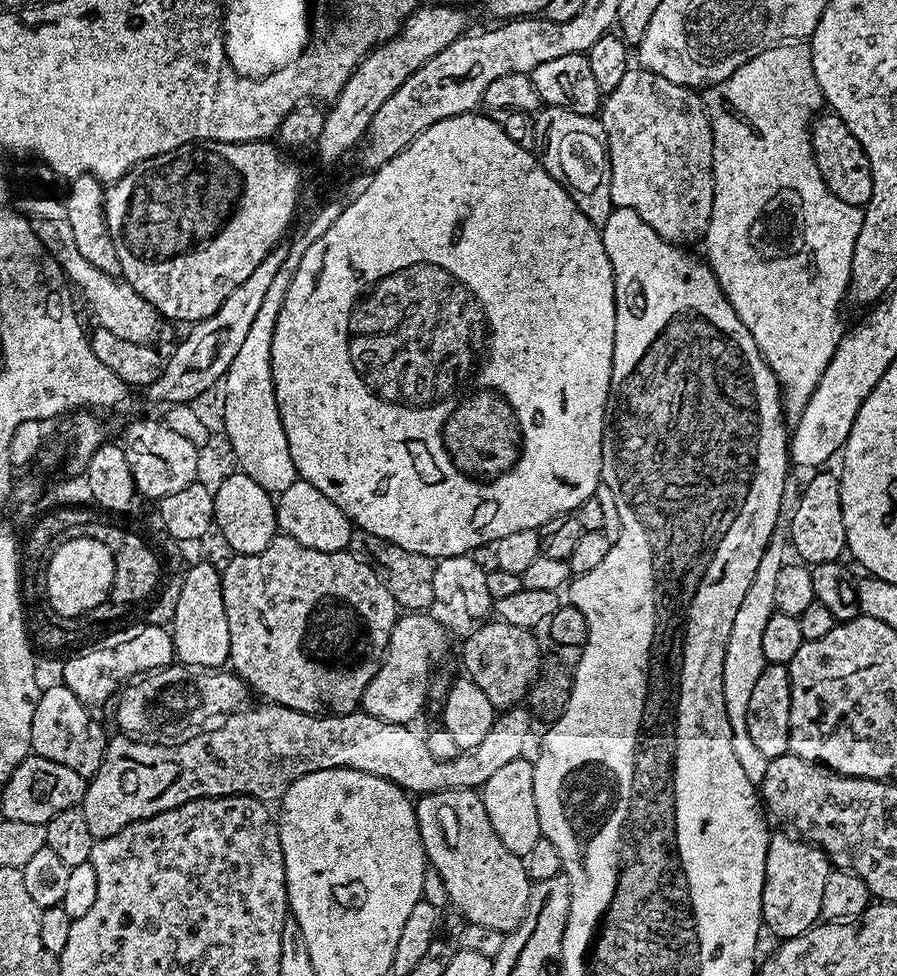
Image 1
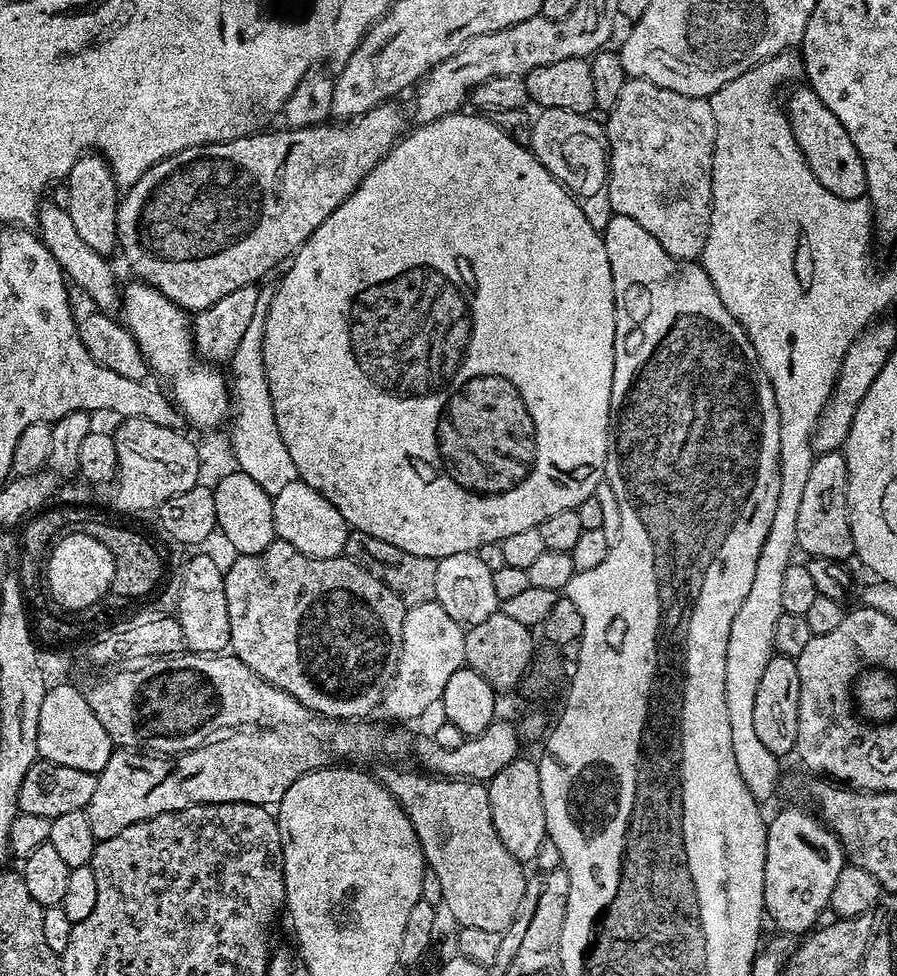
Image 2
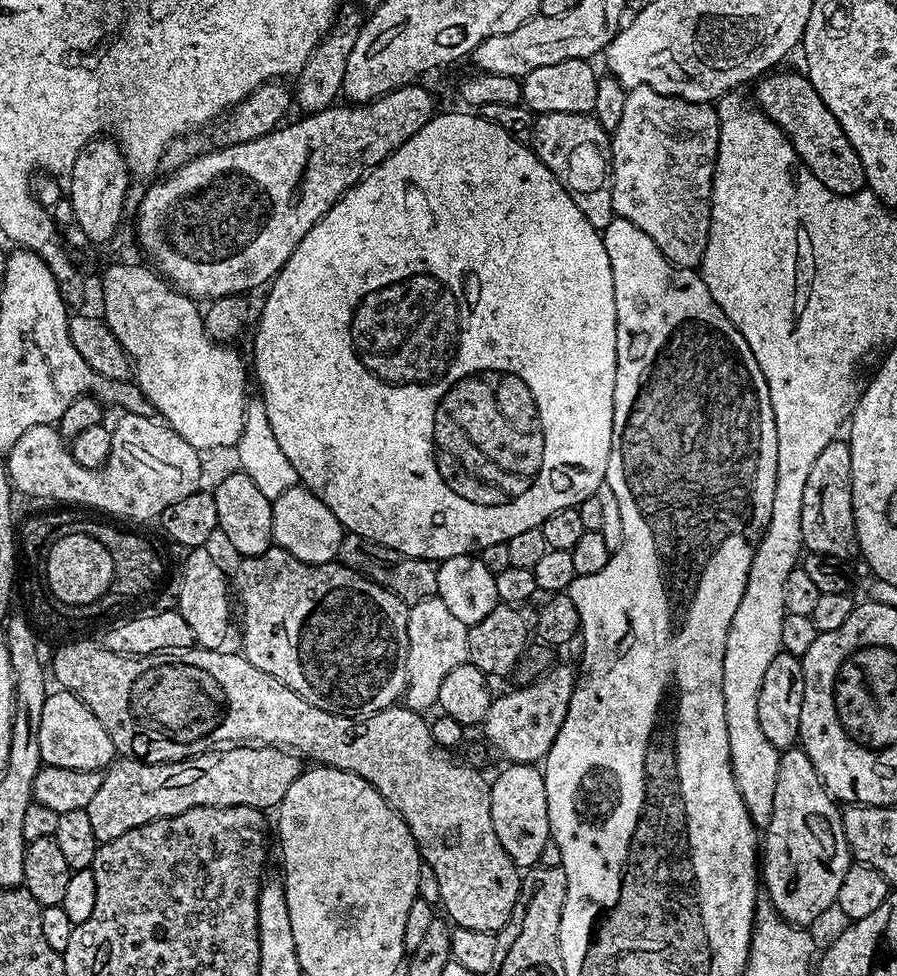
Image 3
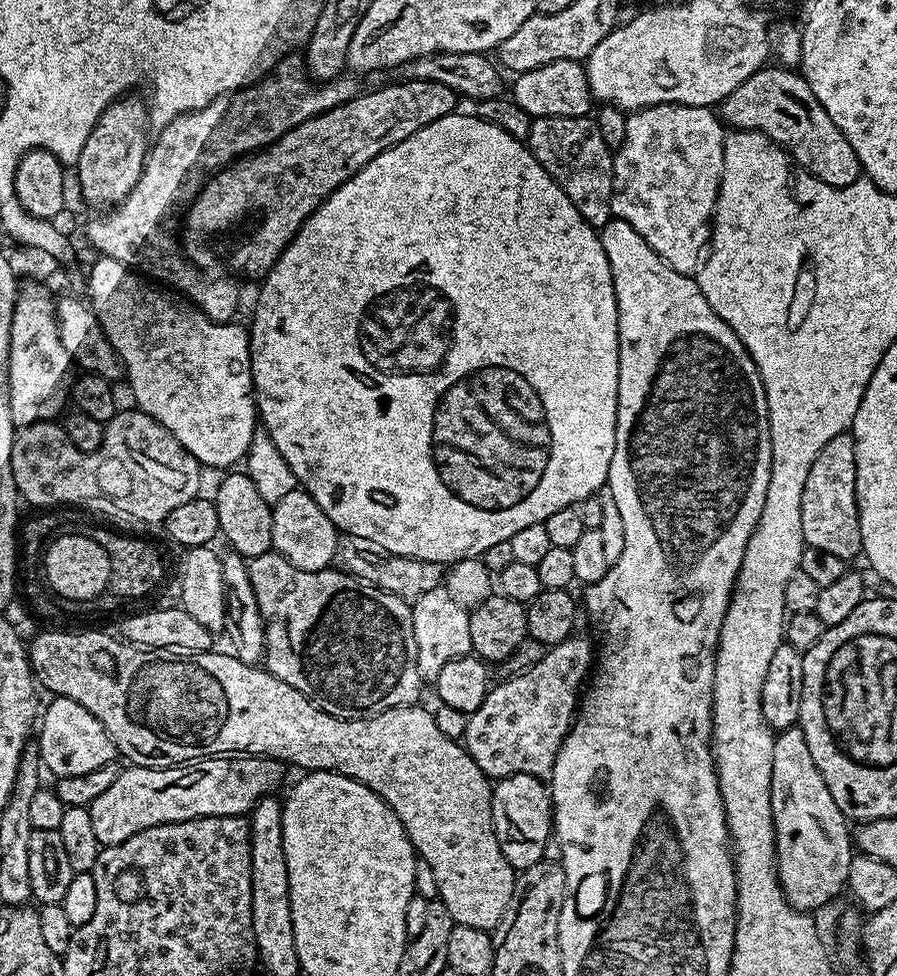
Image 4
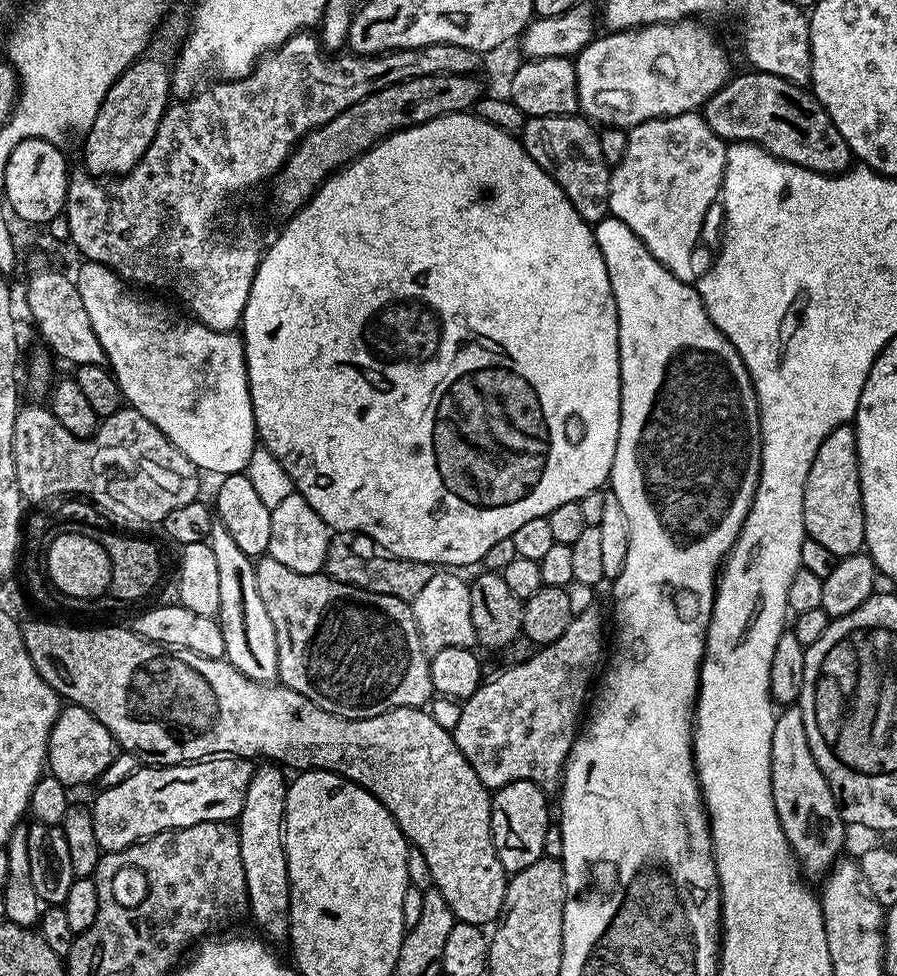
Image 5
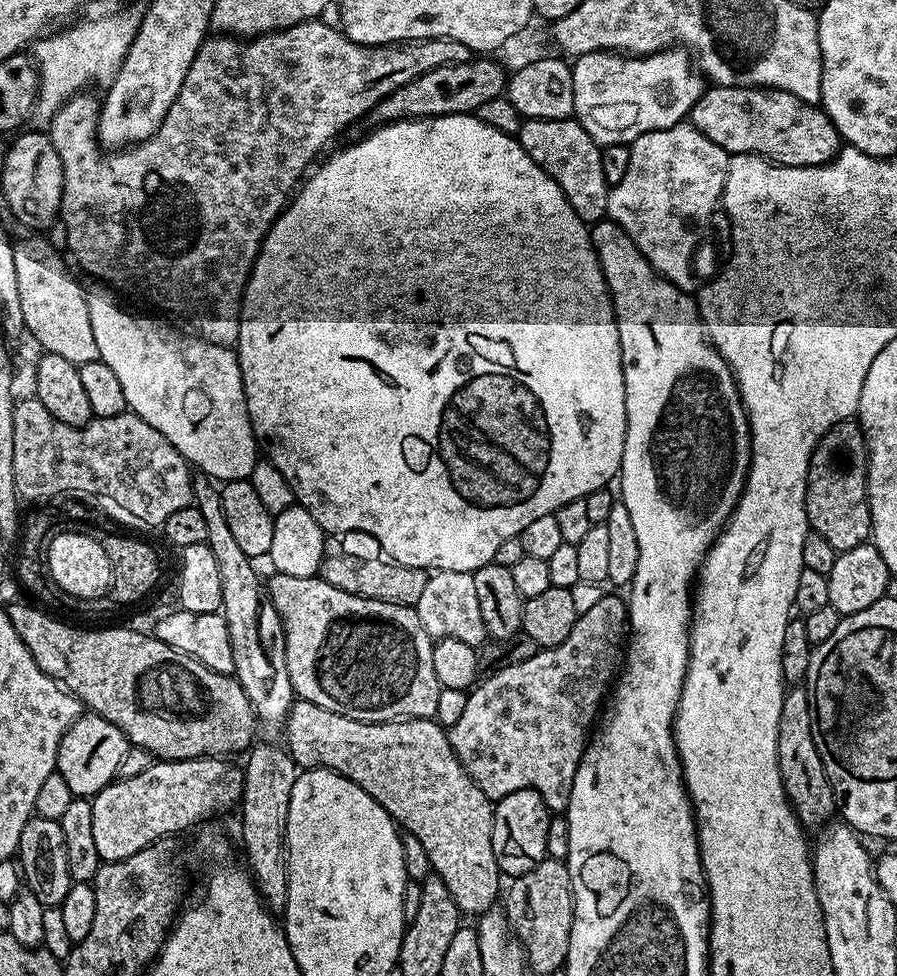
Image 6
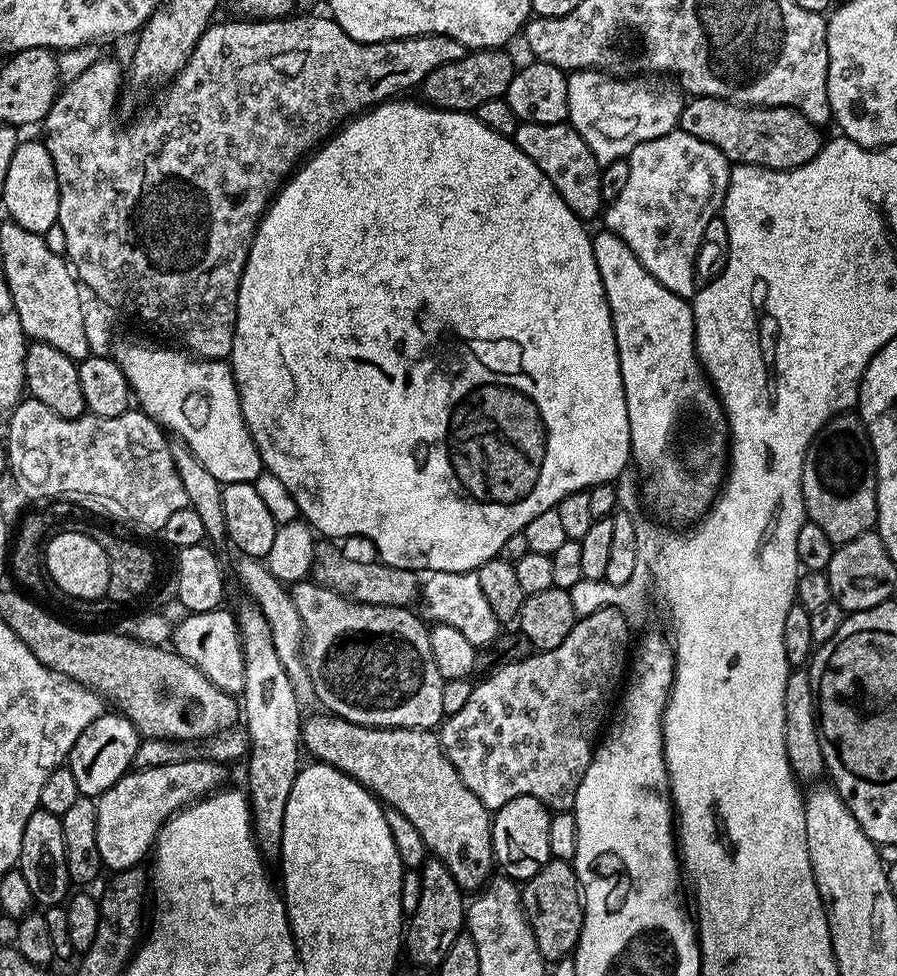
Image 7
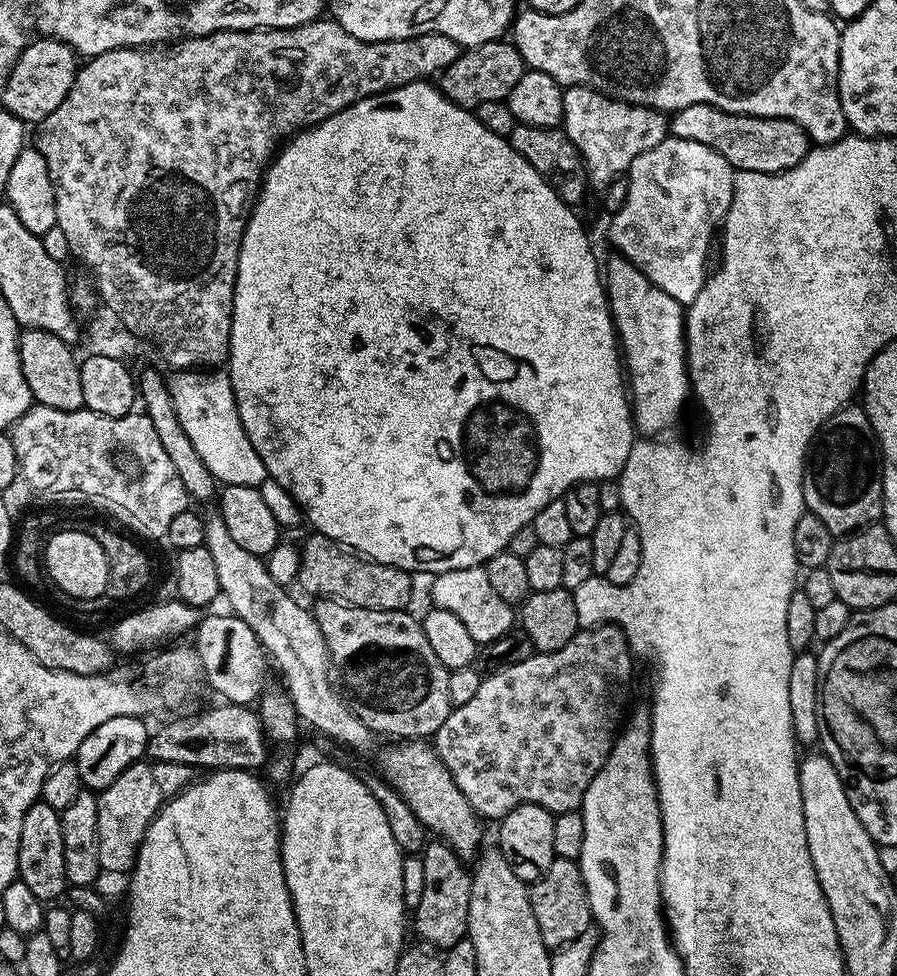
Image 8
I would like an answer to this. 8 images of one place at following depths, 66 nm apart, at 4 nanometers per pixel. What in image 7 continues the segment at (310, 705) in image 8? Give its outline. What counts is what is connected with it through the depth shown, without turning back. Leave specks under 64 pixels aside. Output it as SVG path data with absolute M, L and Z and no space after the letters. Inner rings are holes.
M241 555L236 564L236 576L242 587L248 591L247 599L259 608L269 623L270 634L274 638L274 650L278 650L278 658L282 658L282 666L286 666L286 674L294 686L294 694L302 702L313 699L312 683L308 677L308 667L304 664L304 626L298 614L298 606L294 606L291 591L271 573L264 562L257 557Z

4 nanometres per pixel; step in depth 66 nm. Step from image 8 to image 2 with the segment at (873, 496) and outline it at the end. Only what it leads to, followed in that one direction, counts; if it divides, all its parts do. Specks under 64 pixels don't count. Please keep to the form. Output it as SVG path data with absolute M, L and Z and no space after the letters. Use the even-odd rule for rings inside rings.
M843 451L822 452L813 459L810 478L796 519L796 544L805 552L805 557L830 558L841 562L851 561L854 556L854 538L848 517L848 471Z

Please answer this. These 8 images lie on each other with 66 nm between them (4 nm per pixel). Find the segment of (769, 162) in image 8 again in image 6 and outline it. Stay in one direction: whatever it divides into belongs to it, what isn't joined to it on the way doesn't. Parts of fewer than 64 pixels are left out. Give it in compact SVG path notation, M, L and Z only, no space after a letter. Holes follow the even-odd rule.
M705 87L700 100L694 102L690 113L690 123L702 134L706 134L710 142L722 146L724 152L763 156L773 164L783 164L797 170L812 170L837 159L842 147L840 134L832 125L832 120L824 113L823 107L802 102L794 98L794 94L780 92L777 88Z

